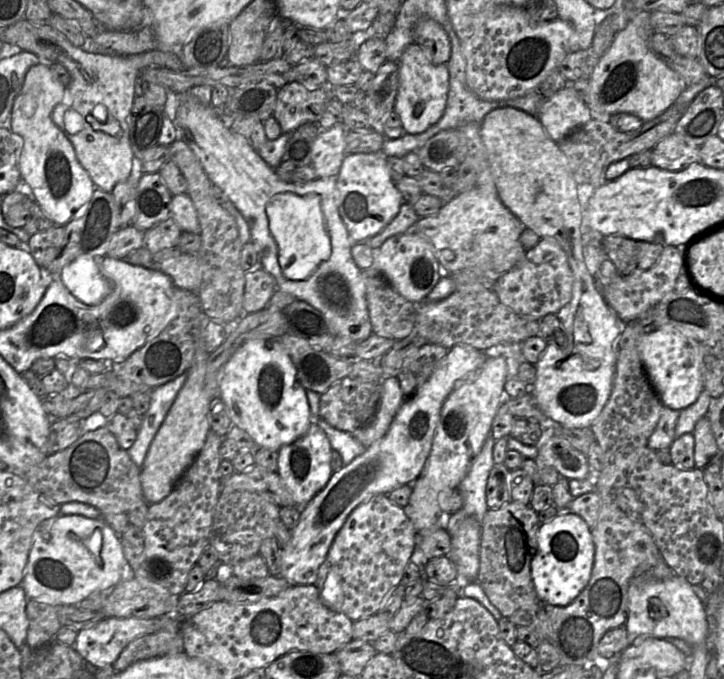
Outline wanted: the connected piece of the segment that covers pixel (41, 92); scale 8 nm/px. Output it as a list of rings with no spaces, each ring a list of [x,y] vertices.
[[[39,63],[30,67],[8,120],[8,129],[23,138],[20,153],[22,186],[15,190],[29,192],[51,220],[60,226],[76,216],[95,191],[95,185],[78,161],[72,143],[52,119],[54,108],[65,97],[65,90],[48,65]]]

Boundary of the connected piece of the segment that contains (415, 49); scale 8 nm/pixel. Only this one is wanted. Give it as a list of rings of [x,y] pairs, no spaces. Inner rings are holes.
[[[415,42],[406,47],[398,63],[399,86],[393,111],[399,115],[406,133],[421,133],[444,114],[449,91],[449,70],[447,64],[434,64]]]

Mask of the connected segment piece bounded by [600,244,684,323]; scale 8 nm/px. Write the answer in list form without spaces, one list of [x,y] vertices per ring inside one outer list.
[[[665,245],[657,262],[649,269],[635,271],[629,275],[618,274],[609,284],[601,288],[601,293],[610,309],[622,323],[638,320],[641,313],[656,304],[668,293],[674,291],[675,283],[683,273],[684,247]]]

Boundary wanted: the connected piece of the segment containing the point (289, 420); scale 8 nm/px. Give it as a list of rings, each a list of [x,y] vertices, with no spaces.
[[[254,339],[244,343],[223,366],[219,395],[233,426],[244,430],[254,440],[257,448],[278,451],[302,437],[311,425],[306,389],[297,379],[291,358],[275,340]]]

